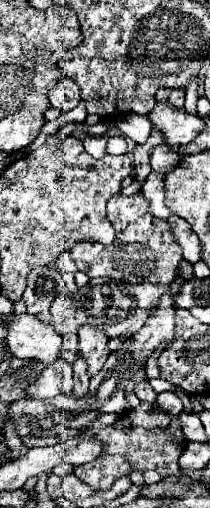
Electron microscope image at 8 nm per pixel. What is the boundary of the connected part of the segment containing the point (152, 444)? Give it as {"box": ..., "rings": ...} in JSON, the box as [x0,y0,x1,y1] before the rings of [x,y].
{"box":[75,402,187,490],"rings":[[[141,402],[129,412],[121,414],[111,426],[103,426],[99,422],[89,424],[83,436],[93,436],[103,444],[103,452],[97,460],[89,464],[81,464],[75,468],[75,476],[93,486],[95,490],[105,490],[117,478],[129,476],[131,472],[155,470],[163,478],[167,474],[179,474],[179,456],[187,446],[185,434],[181,430],[181,420],[177,416],[165,414],[159,404]]]}

